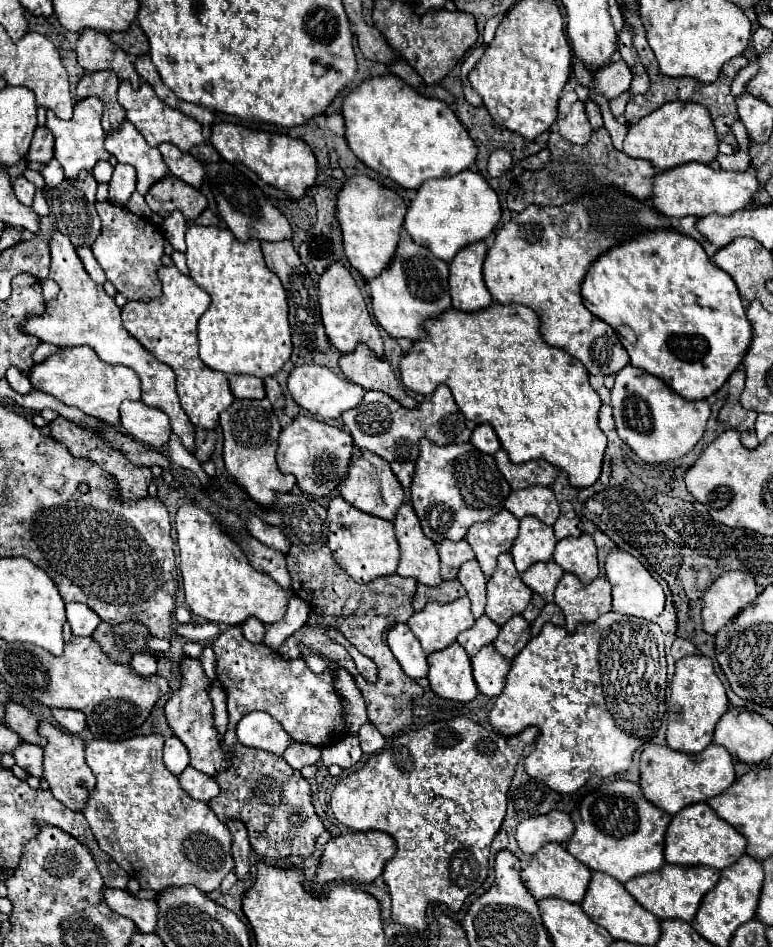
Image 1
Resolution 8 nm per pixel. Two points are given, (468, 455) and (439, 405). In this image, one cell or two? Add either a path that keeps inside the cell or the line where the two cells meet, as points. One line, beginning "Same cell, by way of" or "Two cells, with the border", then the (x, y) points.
Two cells, with the border (414, 462), (417, 460), (417, 457), (419, 456), (419, 439), (427, 438), (429, 439), (429, 441), (432, 441), (437, 445), (444, 445), (454, 442)

